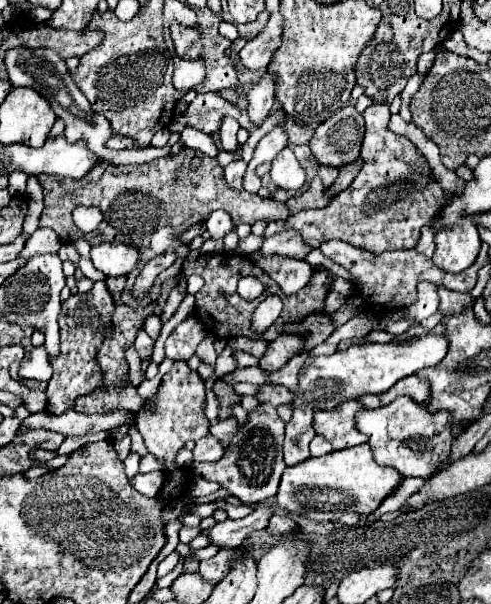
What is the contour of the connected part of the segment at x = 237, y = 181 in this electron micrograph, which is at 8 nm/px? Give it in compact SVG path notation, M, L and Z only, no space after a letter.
M232 161L230 165L224 167L224 177L226 177L226 183L236 189L236 191L242 191L242 183L244 183L244 173L246 173L246 163L244 161Z

